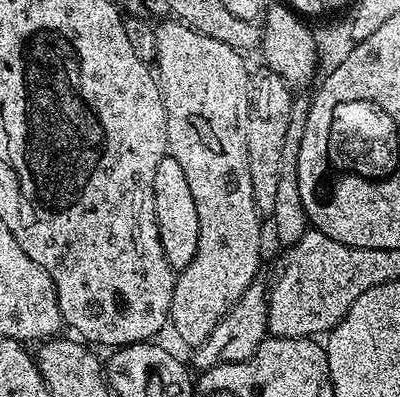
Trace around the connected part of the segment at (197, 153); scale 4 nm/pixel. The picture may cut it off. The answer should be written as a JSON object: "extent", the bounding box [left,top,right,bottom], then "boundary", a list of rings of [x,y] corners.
{"extent":[155,18,263,346],"boundary":[[[170,18],[167,21],[167,24],[157,25],[155,34],[157,44],[156,79],[158,89],[162,92],[164,98],[164,110],[168,122],[166,142],[169,155],[174,156],[176,162],[180,162],[180,167],[184,170],[185,177],[188,178],[188,187],[192,190],[192,198],[196,202],[196,214],[200,214],[200,242],[196,246],[196,258],[192,258],[192,262],[188,262],[188,266],[177,273],[174,281],[169,323],[172,328],[174,324],[175,334],[184,343],[190,344],[189,346],[197,346],[206,342],[208,334],[212,334],[212,330],[216,330],[220,318],[224,318],[224,314],[240,298],[240,294],[244,294],[244,290],[248,290],[248,286],[259,279],[258,267],[262,264],[263,217],[259,213],[252,194],[252,178],[248,178],[248,106],[250,105],[248,90],[250,89],[252,76],[251,73],[246,73],[246,64],[242,61],[245,60],[243,53],[237,52],[232,46],[224,46],[224,42],[216,42],[216,38],[208,38],[204,34],[195,32],[193,28],[186,27],[177,19]]]}

